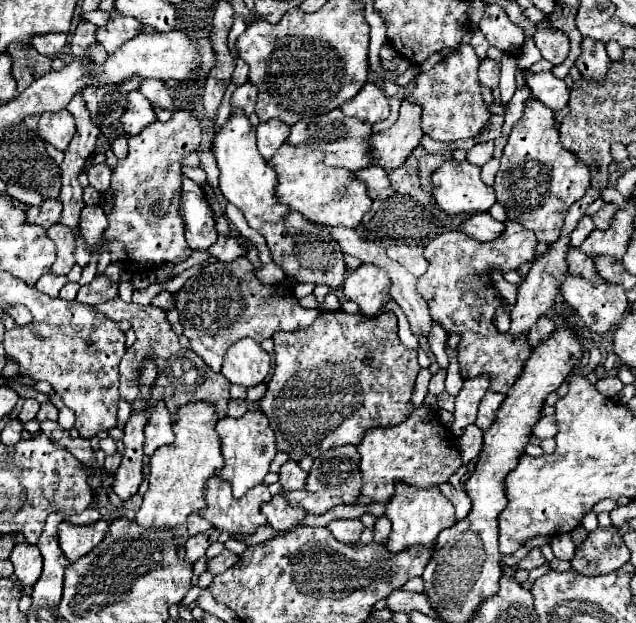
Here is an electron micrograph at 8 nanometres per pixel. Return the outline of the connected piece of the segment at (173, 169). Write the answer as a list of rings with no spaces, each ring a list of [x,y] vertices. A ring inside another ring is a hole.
[[[194,108],[174,112],[168,122],[152,122],[138,136],[128,138],[128,156],[112,170],[112,210],[106,214],[108,228],[102,240],[120,240],[132,268],[156,268],[164,262],[184,262],[192,250],[184,238],[180,218],[182,160],[196,152],[202,142],[202,126]]]

